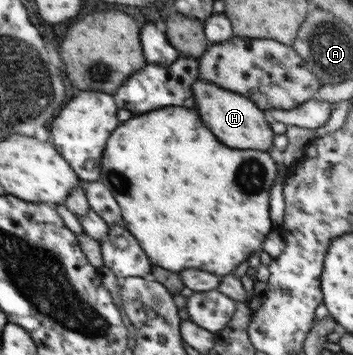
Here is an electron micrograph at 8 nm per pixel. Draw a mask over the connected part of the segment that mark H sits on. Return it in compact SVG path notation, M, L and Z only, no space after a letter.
M201 78L193 87L195 105L202 115L202 119L228 143L228 147L236 147L242 150L272 151L274 147L274 130L268 123L264 109L255 101L240 92L230 91L228 88L218 87L214 83L204 81Z

